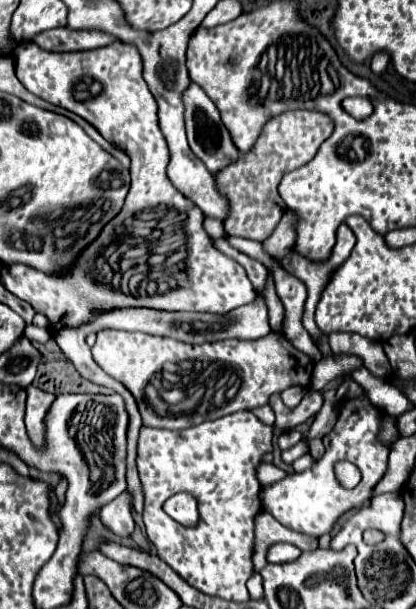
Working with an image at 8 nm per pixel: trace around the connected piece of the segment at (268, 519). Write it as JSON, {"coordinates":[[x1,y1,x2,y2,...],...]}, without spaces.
{"coordinates":[[260,512,256,516,256,548,254,548,254,558,252,564,256,572,260,572,266,566,266,550,276,544,276,542,288,542,298,546,300,550,314,550,316,546,310,536,302,536,300,532,292,532,290,528,284,528,272,514]]}

